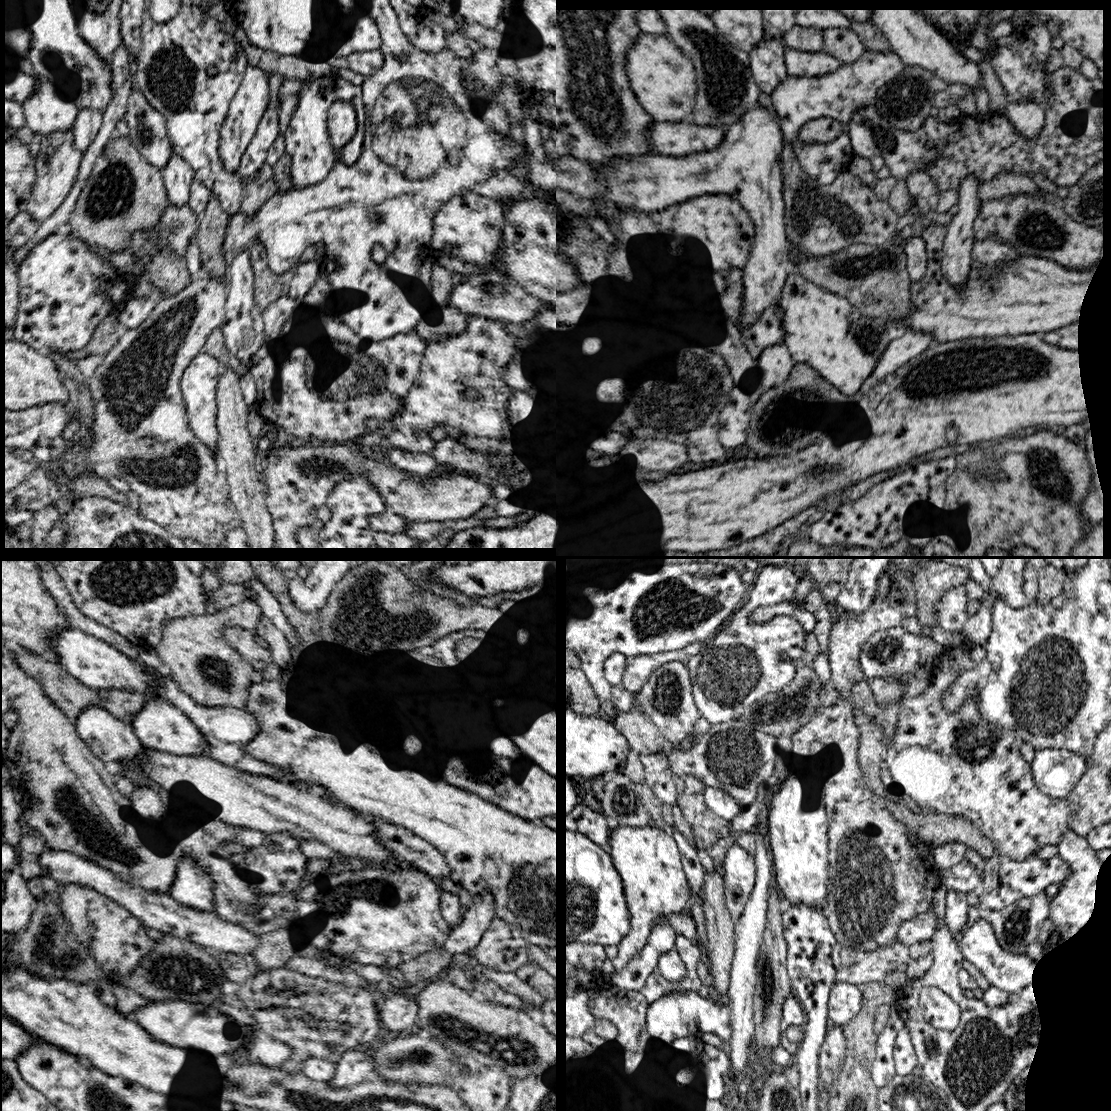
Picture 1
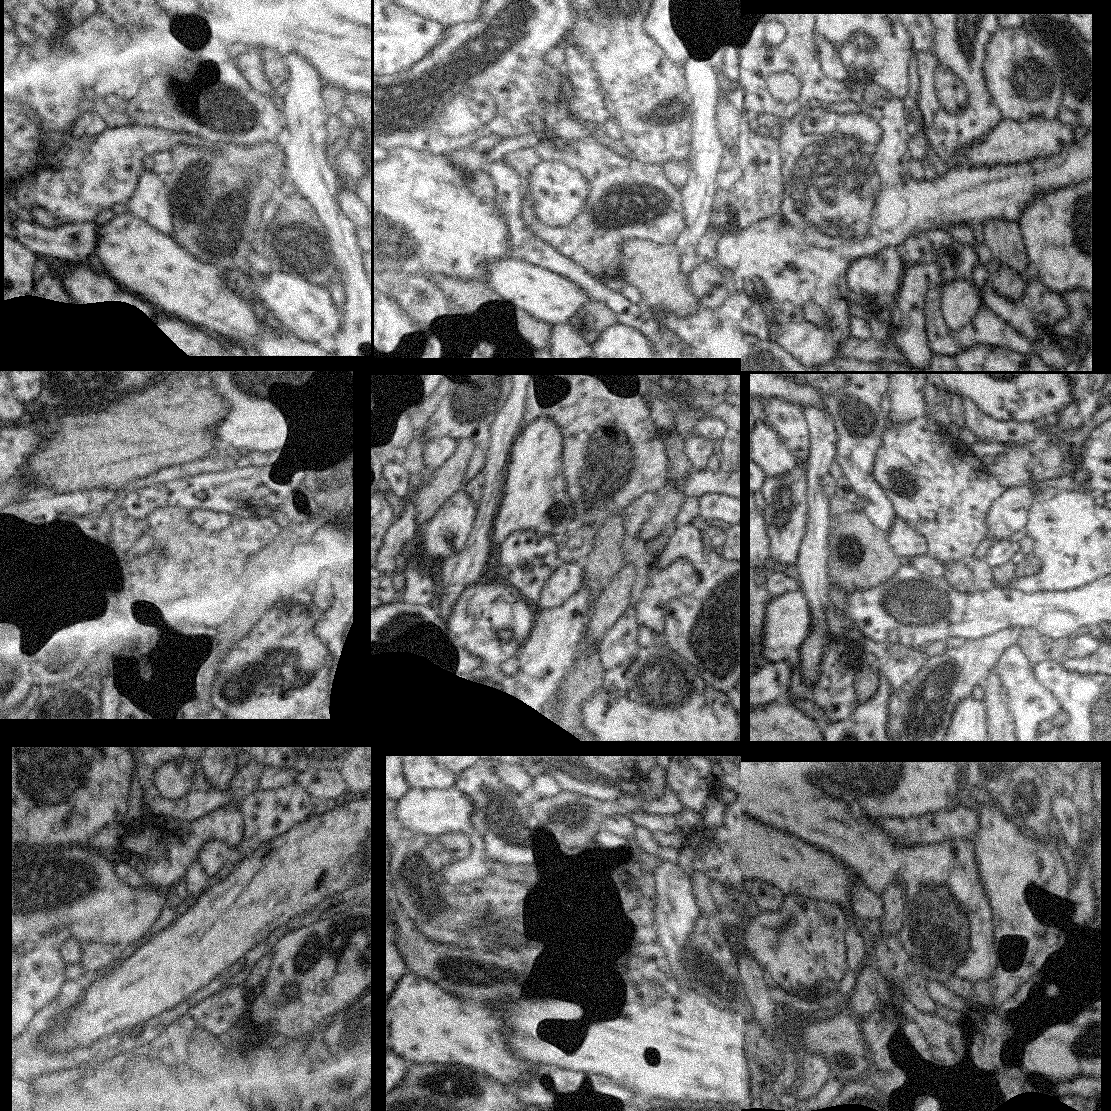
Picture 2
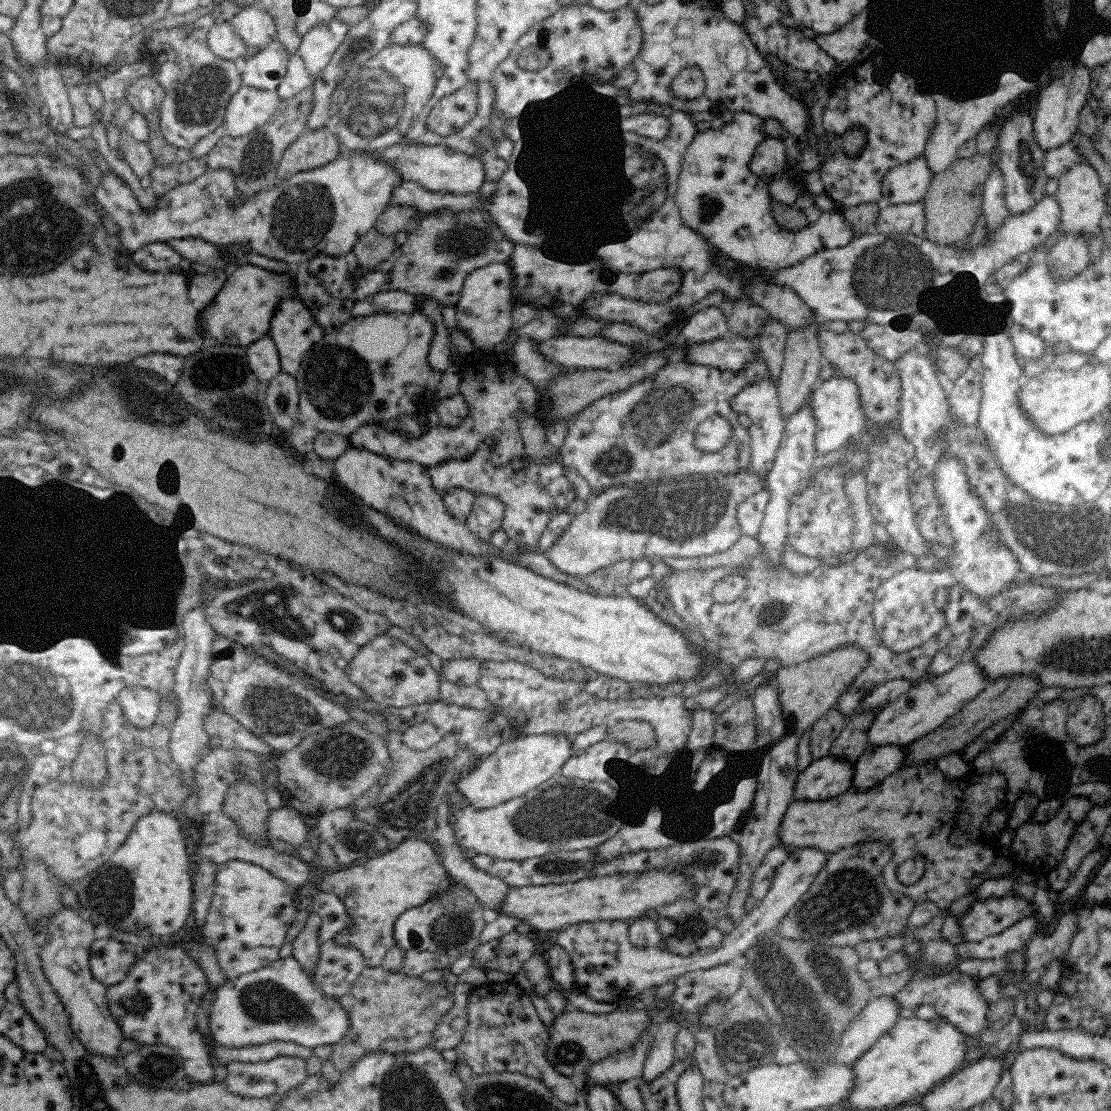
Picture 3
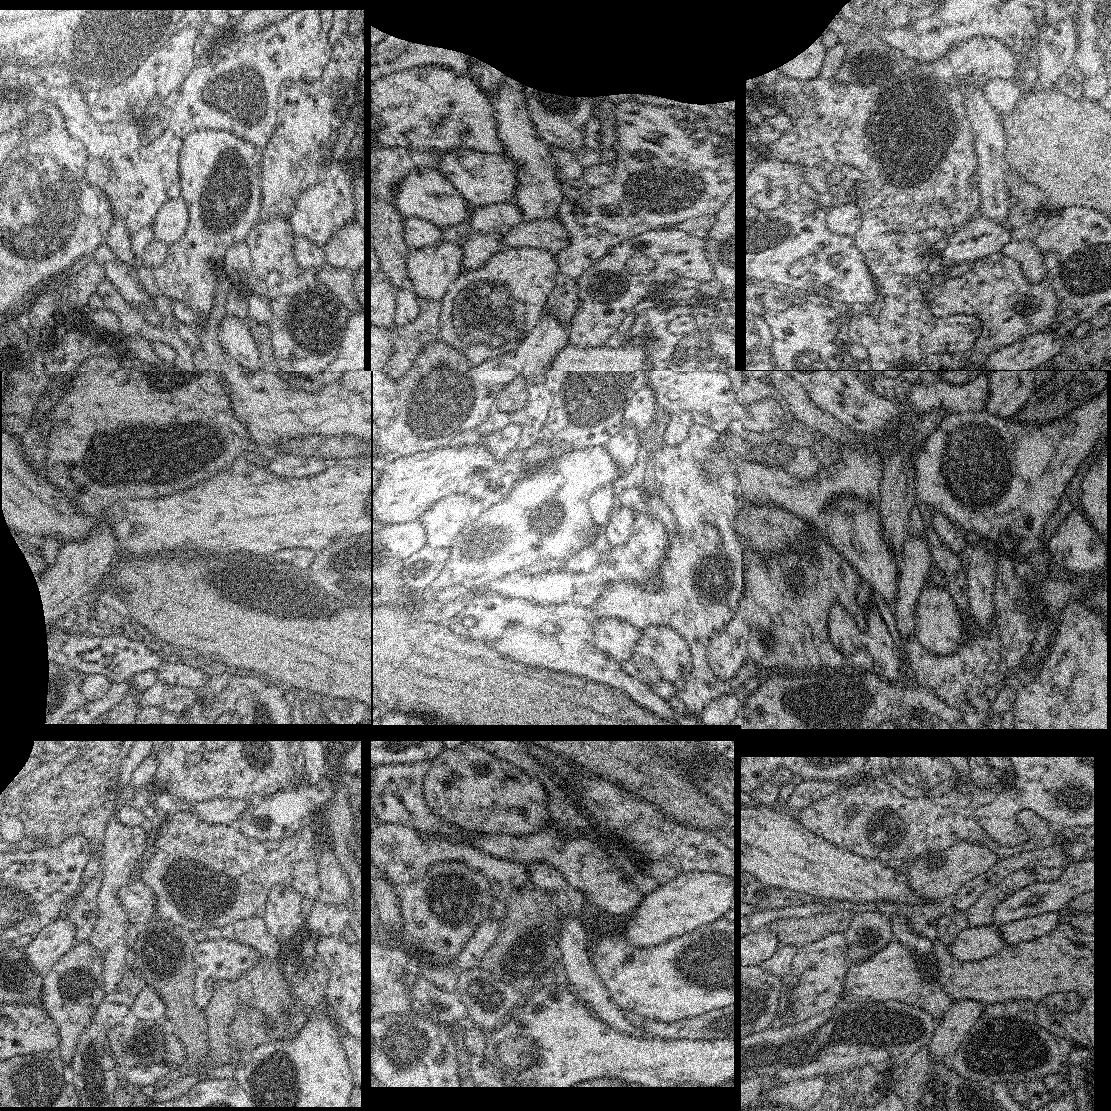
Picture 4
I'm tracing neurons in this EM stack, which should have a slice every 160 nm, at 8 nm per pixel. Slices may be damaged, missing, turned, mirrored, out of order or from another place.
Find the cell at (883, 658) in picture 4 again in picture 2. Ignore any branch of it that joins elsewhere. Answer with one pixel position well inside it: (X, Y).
(1032, 704)

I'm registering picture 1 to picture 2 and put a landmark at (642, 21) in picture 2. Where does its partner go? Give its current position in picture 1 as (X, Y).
(169, 380)

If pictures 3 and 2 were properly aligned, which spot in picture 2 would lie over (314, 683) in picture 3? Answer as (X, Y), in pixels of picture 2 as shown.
(338, 1011)

